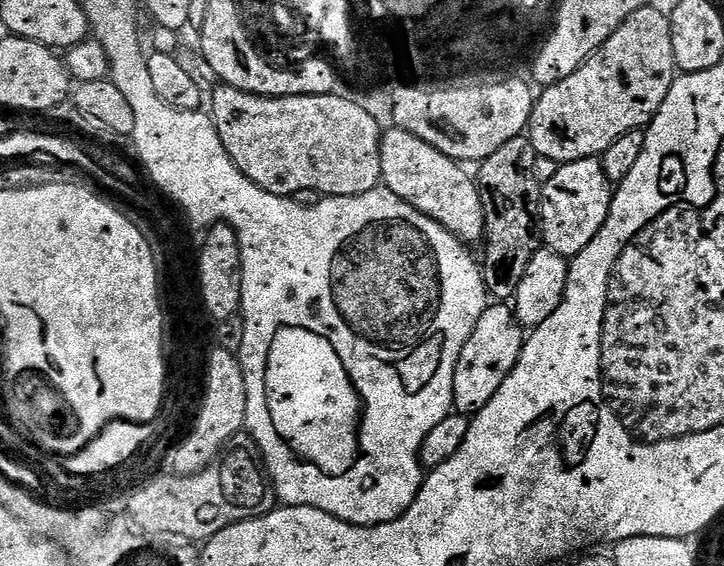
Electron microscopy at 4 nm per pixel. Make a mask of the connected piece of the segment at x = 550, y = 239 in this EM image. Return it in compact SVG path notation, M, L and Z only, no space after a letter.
M597 157L559 165L554 178L543 184L540 190L538 223L543 247L565 258L586 250L610 214L613 195L614 186L606 178Z

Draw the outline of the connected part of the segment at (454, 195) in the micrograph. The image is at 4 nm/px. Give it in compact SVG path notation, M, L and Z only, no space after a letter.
M395 126L389 127L380 137L383 187L390 189L398 198L438 222L472 246L484 238L484 207L480 201L480 189L470 175L463 172L461 165L434 146L422 142L414 134Z

